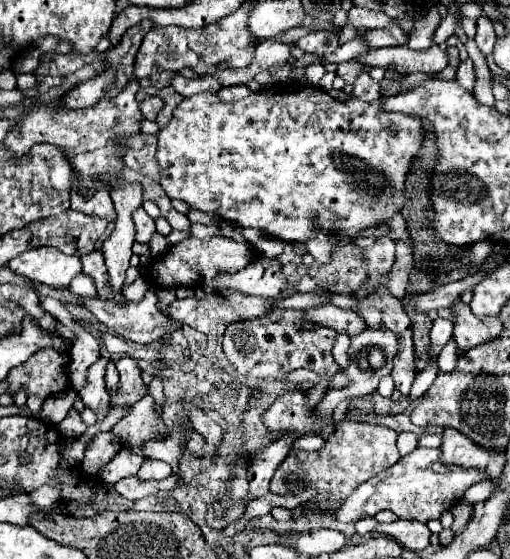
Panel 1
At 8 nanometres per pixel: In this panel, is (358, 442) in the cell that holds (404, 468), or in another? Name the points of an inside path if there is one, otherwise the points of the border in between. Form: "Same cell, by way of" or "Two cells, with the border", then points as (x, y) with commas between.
Two cells, with the border (346, 498), (360, 484), (363, 484), (370, 478), (374, 478), (374, 476), (378, 476), (378, 474), (387, 470), (390, 466), (394, 466), (401, 456)

